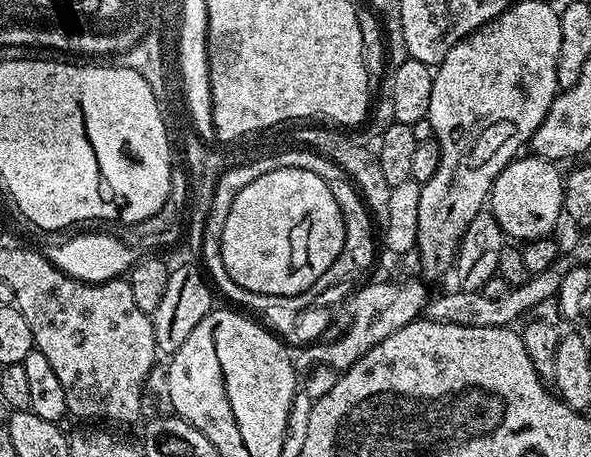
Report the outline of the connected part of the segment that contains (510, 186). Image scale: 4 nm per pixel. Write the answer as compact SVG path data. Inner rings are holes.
M518 156L512 162L508 162L499 172L499 176L493 182L493 191L489 193L488 209L495 216L499 228L505 233L506 239L518 238L518 243L524 244L536 238L547 238L554 233L557 221L563 218L565 205L565 184L563 174L556 170L552 161L536 156Z

